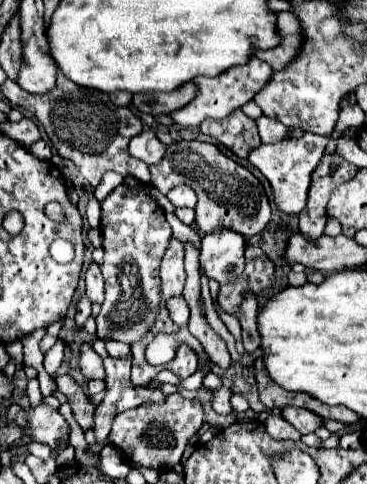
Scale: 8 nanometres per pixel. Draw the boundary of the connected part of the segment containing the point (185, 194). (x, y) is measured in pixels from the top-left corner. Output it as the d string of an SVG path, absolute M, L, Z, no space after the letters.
M176 186L168 192L168 200L178 208L178 206L186 206L186 208L194 208L196 206L196 194L192 192L192 188L188 186Z

